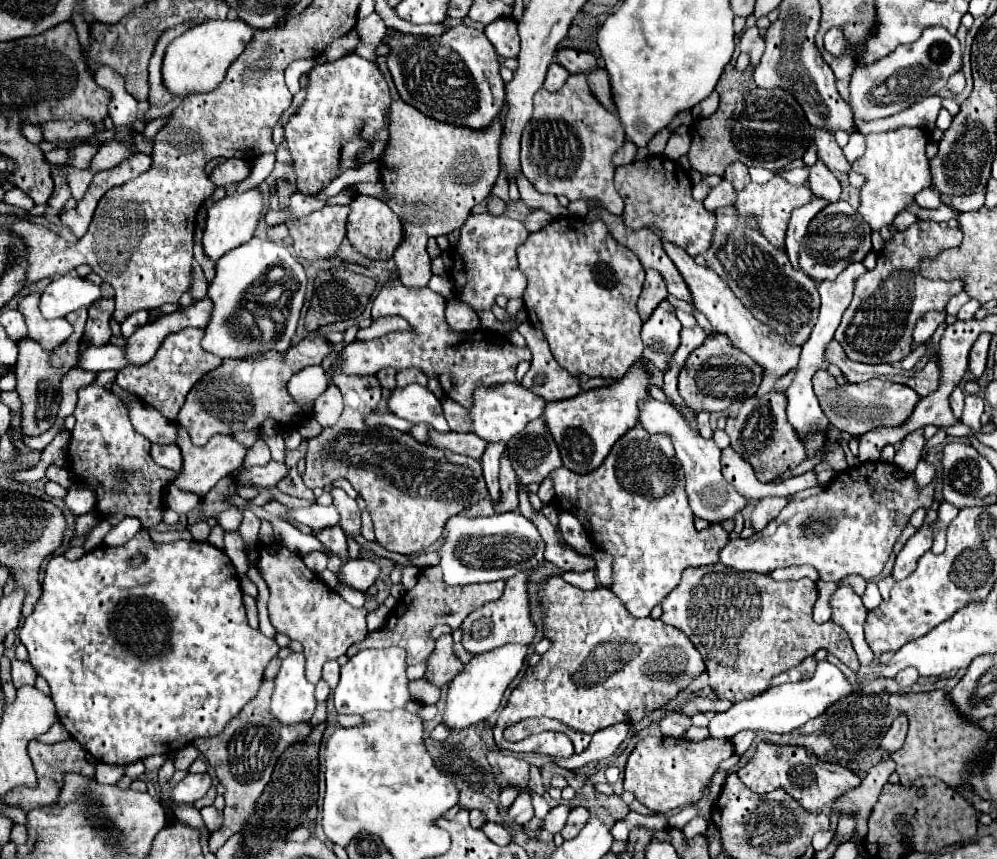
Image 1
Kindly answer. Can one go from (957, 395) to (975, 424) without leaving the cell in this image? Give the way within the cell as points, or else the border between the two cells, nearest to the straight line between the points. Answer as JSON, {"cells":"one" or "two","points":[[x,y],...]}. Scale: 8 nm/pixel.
{"cells":"two","points":[[960,420],[964,409],[965,393]]}

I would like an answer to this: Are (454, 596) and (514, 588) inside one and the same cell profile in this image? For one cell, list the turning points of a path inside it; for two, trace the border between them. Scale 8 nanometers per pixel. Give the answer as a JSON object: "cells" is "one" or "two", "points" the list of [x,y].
{"cells":"two","points":[[460,627],[463,621],[475,609],[485,606],[491,601],[498,601],[503,596],[506,580]]}

